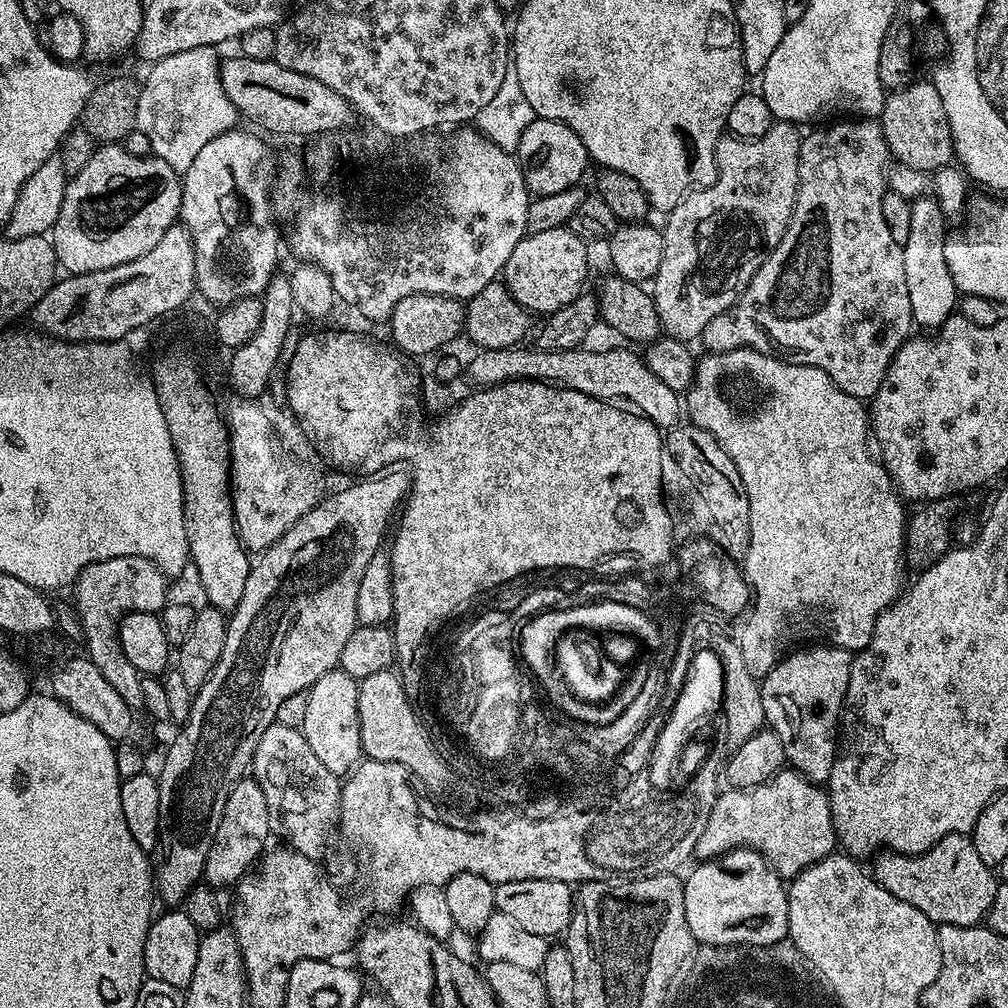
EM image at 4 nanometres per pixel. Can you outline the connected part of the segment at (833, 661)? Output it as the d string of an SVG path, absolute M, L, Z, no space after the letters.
M804 646L789 652L776 663L763 677L760 686L765 725L771 732L778 734L784 747L785 761L813 784L827 785L838 755L838 725L842 719L844 695L850 682L852 657L853 653L847 652L845 648Z

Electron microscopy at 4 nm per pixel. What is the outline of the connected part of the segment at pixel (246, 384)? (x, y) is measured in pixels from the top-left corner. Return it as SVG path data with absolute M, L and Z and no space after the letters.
M273 274L262 297L262 322L250 339L237 348L231 349L232 361L228 364L228 376L244 398L260 398L272 371L276 368L276 359L280 356L280 347L288 340L288 327L292 324L294 307L291 298L288 276Z

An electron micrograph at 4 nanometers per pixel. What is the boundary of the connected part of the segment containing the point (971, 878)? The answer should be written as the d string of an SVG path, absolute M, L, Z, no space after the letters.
M963 832L942 838L934 847L918 856L902 856L884 850L872 862L871 875L883 888L890 890L890 894L894 894L894 898L898 898L902 902L910 902L910 906L914 906L914 910L922 910L922 914L926 914L926 918L930 918L937 926L953 924L970 928L979 925L987 917L988 908L994 902L997 877L994 875L993 869L988 868L986 862L982 862L982 858L978 858L978 850L974 850L971 835Z

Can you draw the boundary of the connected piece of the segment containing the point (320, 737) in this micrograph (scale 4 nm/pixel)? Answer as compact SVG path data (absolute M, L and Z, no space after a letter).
M333 670L322 674L322 678L318 678L307 691L310 703L306 706L303 734L315 757L327 770L337 774L347 773L362 756L357 683L357 677L349 676L343 670Z

